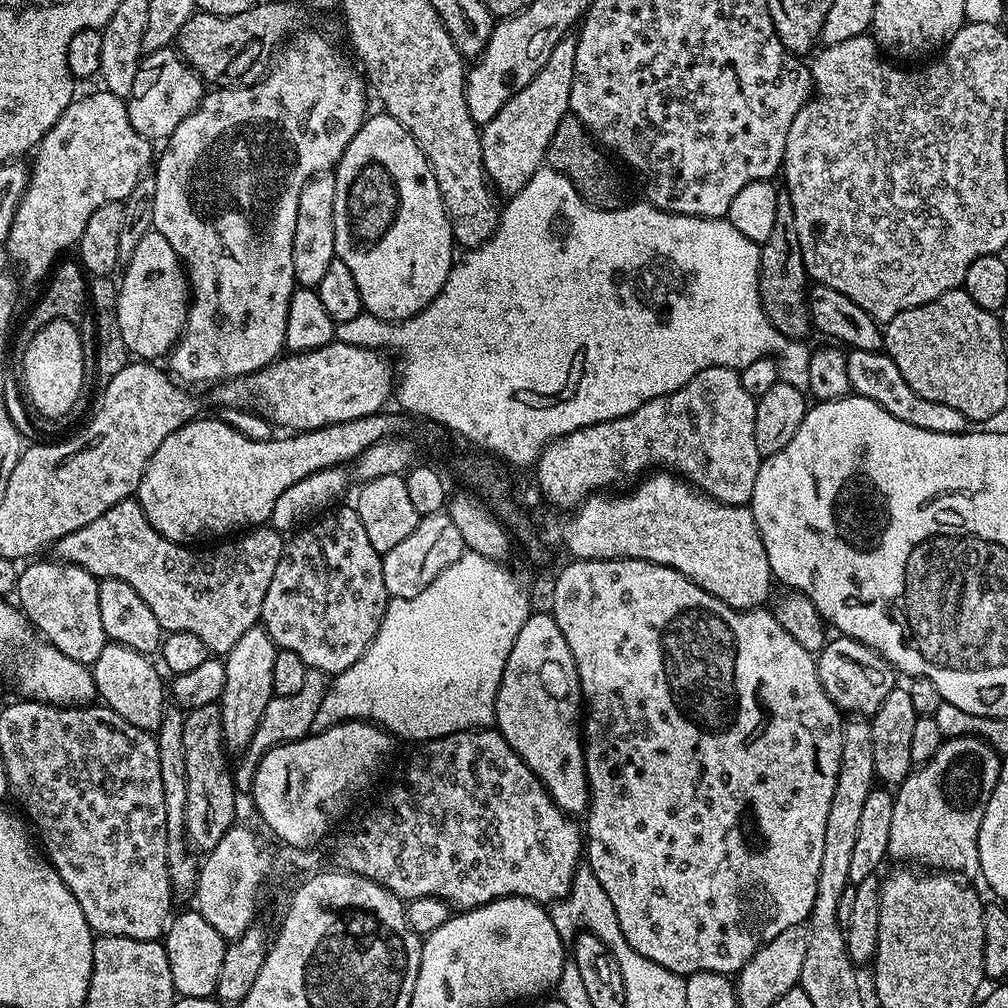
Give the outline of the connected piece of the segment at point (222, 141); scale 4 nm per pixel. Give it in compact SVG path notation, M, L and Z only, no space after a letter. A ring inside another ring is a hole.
M297 31L287 41L286 47L279 53L274 67L263 80L257 80L254 84L246 84L238 88L216 88L209 91L202 103L180 123L178 130L174 130L174 134L168 137L163 145L164 153L161 156L159 153L158 159L155 161L156 189L154 190L152 227L162 234L162 238L166 238L166 242L170 242L170 246L174 246L174 250L182 258L190 285L191 300L188 306L188 321L184 324L184 332L176 341L176 347L172 349L166 360L171 375L181 385L205 384L205 386L211 386L231 380L234 376L245 376L251 372L257 372L259 368L264 368L285 351L284 319L288 313L292 293L298 287L292 261L294 222L298 222L298 198L313 176L335 169L346 146L364 125L366 119L364 107L368 104L368 96L364 93L365 77L361 73L360 77L344 61L343 54L326 37L319 36L316 32L304 31Z

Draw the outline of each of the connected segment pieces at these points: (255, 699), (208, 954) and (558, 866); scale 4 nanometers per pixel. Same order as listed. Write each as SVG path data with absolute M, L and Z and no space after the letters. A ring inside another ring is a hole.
M257 626L246 630L246 634L242 634L242 638L238 638L238 642L234 642L232 649L223 657L226 686L218 703L222 714L225 749L242 750L250 742L250 738L254 738L254 730L258 730L258 722L274 695L272 687L277 651L268 631Z
M189 910L169 923L162 943L168 952L170 974L177 993L194 998L211 997L218 986L218 974L222 974L225 937L220 936L218 930L214 930L214 926L210 926L210 922L206 922L200 912Z
M473 730L471 732L455 732L437 740L427 741L423 745L424 752L416 752L408 769L404 772L404 784L396 784L388 792L388 797L381 804L376 804L360 820L360 825L353 832L348 832L336 844L332 852L332 860L337 869L353 872L359 876L370 878L382 887L388 888L395 896L407 902L414 898L433 896L445 900L453 909L467 910L481 908L491 900L500 900L503 896L520 896L524 900L535 900L537 905L548 906L553 902L564 899L572 890L577 868L582 864L582 853L586 848L586 840L582 828L575 824L575 819L569 813L561 810L552 801L552 796L540 781L522 762L516 751L504 741L503 736L496 730Z

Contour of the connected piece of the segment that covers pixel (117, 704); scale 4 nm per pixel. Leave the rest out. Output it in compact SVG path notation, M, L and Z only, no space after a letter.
M107 643L104 645L102 652L92 665L92 677L95 680L97 695L101 701L115 713L131 725L138 726L144 732L156 732L160 729L161 720L166 711L166 703L164 704L164 696L166 700L166 684L162 682L162 678L157 668L149 661L151 660L145 653L130 650L121 644Z

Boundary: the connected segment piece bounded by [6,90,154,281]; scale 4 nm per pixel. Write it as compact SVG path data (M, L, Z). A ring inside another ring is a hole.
M107 90L92 92L89 96L73 99L54 126L40 139L30 160L30 175L24 197L20 200L6 241L8 256L24 271L28 280L43 281L50 269L61 259L60 252L79 245L82 230L90 222L90 214L106 202L121 202L138 186L140 177L153 167L153 141L147 140L134 126L130 126L127 103Z

